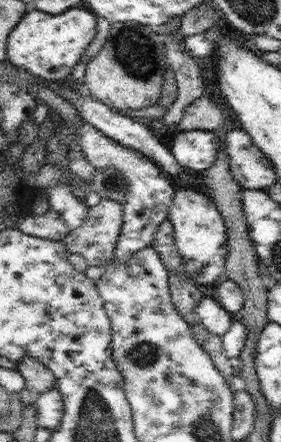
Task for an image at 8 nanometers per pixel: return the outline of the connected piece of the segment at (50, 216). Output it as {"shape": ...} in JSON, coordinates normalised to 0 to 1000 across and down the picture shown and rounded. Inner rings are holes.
{"shape":[[[181,471],[146,489],[96,482],[64,505],[64,516],[82,529],[203,545],[221,545],[249,525],[221,493]]]}

